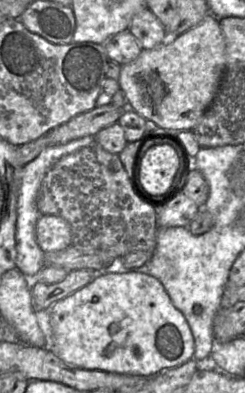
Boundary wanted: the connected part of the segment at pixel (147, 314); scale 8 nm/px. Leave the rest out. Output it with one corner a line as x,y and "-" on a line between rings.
114,266
111,269
108,269
106,272
103,273
98,273
94,275
94,278
84,287
82,287
81,289
73,292
72,294
68,295
67,297
55,302
49,309
49,320
50,320
50,325
51,325
51,329
52,329
52,347
39,347
39,348
48,348
51,349
53,351
53,353
61,360
63,361
65,364
69,365
69,366
73,366
79,369
85,369
85,370
100,370
100,371
104,371
104,372
109,372
109,373
118,373
118,374
127,374
127,375
137,375
137,376
145,376
145,377
152,377
154,375
156,375
157,373
167,370
167,369
171,369
174,368
176,366
179,366
183,363
185,363
186,361
192,359
194,357
194,340
193,340
193,336
191,333
191,330
189,328
189,325
187,324
183,314
177,310
168,294
166,293
164,287
162,286
162,284
154,277
144,274
144,273
140,273
140,272
136,272
136,271
126,271
126,270
121,270
119,266

